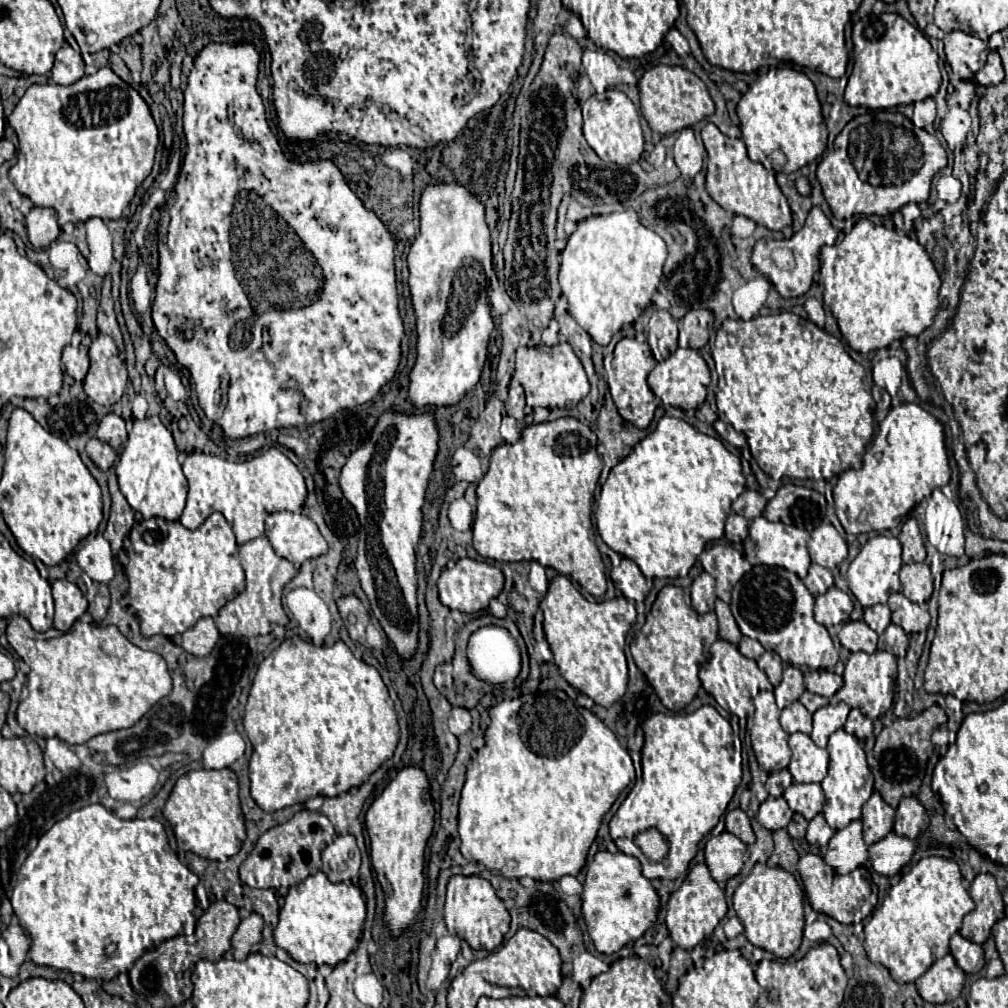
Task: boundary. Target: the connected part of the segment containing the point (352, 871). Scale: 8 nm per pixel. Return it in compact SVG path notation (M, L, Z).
M337 836L335 842L321 852L321 860L321 872L325 872L331 882L351 880L361 866L361 852L355 844L355 836Z

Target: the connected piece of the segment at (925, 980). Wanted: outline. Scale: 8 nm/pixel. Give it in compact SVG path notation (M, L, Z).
M951 954L937 960L921 978L917 978L915 986L919 996L929 1004L945 1004L955 1000L963 990L965 974L957 968Z

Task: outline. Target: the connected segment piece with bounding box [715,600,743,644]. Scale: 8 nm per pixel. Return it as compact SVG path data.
M717 600L715 602L715 614L719 618L719 638L723 638L731 644L739 644L743 634L741 634L739 626L737 626L731 610L729 610L729 604L725 604L723 600Z

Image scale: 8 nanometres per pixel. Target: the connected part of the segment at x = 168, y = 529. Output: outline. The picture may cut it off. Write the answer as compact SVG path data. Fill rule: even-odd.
M213 512L197 530L187 530L179 522L165 522L161 518L151 518L137 522L129 534L129 564L125 568L129 589L127 594L130 605L135 608L135 614L141 624L141 634L145 638L151 636L175 636L193 628L199 618L211 616L233 600L237 594L245 590L245 572L239 562L239 550L235 544L235 534L231 524L223 514Z

